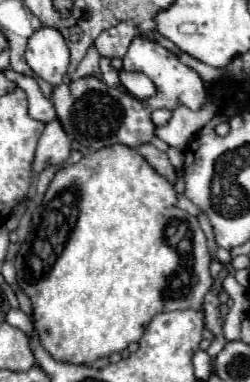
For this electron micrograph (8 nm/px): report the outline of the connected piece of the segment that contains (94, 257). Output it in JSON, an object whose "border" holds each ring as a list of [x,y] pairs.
{"border":[[[108,146],[106,150],[94,152],[90,158],[82,158],[78,164],[66,166],[58,170],[54,180],[50,182],[42,204],[38,206],[38,216],[34,216],[34,230],[30,230],[26,242],[22,242],[20,258],[16,258],[16,278],[18,288],[30,298],[32,302],[32,324],[38,334],[38,340],[42,348],[58,362],[70,362],[70,364],[86,364],[90,366],[98,358],[108,358],[114,352],[126,350],[132,342],[138,342],[148,326],[148,322],[162,312],[170,310],[184,310],[184,308],[200,308],[204,294],[212,286],[212,276],[208,272],[208,266],[212,262],[208,248],[206,248],[206,236],[200,230],[200,224],[194,216],[180,210],[176,206],[176,190],[174,186],[156,174],[156,170],[136,152],[128,146]]]}

